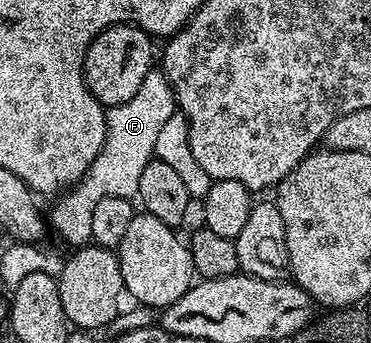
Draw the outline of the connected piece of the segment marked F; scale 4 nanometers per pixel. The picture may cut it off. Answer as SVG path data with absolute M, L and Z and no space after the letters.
M153 68L148 71L146 78L143 79L142 86L139 87L138 93L130 98L129 102L120 103L105 111L107 118L108 134L103 142L103 148L95 156L89 171L80 179L79 183L73 185L68 191L63 193L56 201L56 206L49 213L49 221L58 235L62 236L72 247L83 247L91 241L91 215L94 208L106 197L126 197L131 199L136 196L138 180L142 176L143 170L154 158L158 135L162 132L162 127L166 122L177 113L176 96L173 94L173 88L169 80L164 76L161 69Z

